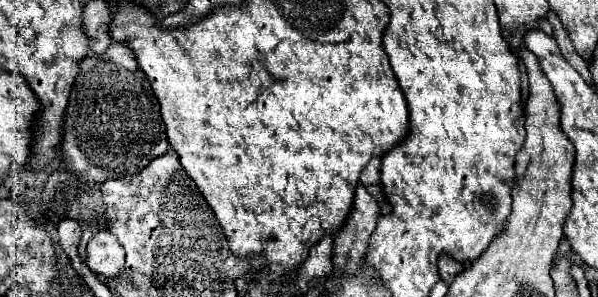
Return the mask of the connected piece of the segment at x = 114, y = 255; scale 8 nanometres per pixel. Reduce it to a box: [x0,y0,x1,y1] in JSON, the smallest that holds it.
[87,231,125,279]

